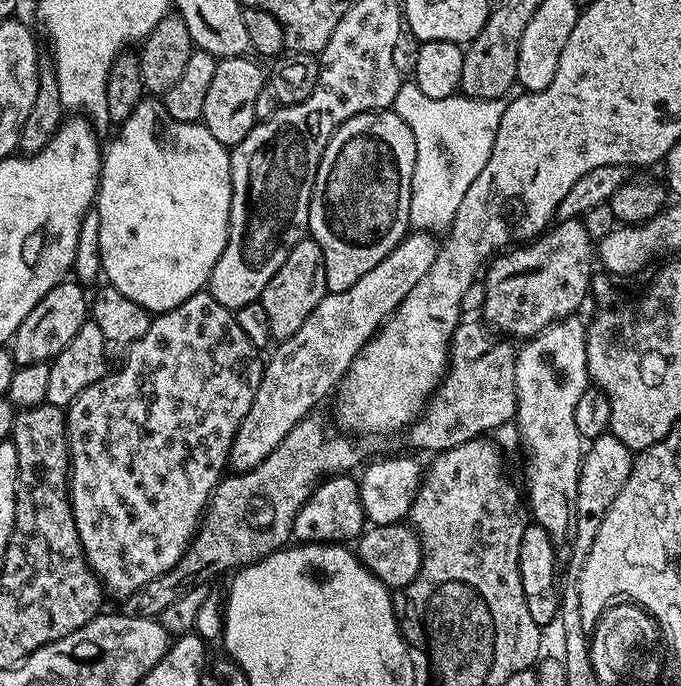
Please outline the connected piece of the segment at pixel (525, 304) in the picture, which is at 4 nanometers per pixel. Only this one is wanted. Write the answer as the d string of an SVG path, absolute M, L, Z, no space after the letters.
M583 219L553 223L531 242L501 251L487 265L483 277L483 319L508 338L537 336L555 320L564 320L581 311L580 303L587 298L588 283L592 280L592 264L594 268L594 242L586 234Z

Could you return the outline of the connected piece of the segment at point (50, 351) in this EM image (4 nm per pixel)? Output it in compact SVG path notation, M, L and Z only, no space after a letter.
M66 278L61 284L54 286L54 290L50 290L50 294L46 294L46 298L42 298L42 302L38 302L38 306L30 310L30 314L26 314L22 326L18 326L10 341L13 360L20 366L49 363L55 356L62 354L66 346L70 346L70 338L78 334L78 326L85 324L89 318L90 296L85 285Z

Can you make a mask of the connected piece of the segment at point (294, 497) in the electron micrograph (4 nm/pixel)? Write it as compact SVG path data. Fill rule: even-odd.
M316 415L303 416L286 434L286 438L282 438L282 442L274 446L271 454L262 462L258 462L258 466L254 466L248 472L233 471L221 479L208 500L208 507L191 544L184 551L184 557L166 574L154 578L146 587L139 588L134 594L123 597L123 615L158 618L162 610L170 606L170 602L182 598L182 594L194 590L200 584L208 584L211 576L216 576L219 572L231 573L233 570L243 568L246 564L258 562L272 552L278 551L279 548L285 547L293 539L294 518L298 518L298 510L302 510L302 506L310 498L310 494L316 490L321 479L329 474L355 473L369 459L368 444L364 441L367 439L345 434Z

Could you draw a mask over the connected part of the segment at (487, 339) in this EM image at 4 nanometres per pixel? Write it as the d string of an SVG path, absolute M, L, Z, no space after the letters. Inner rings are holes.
M462 322L456 327L452 345L448 348L448 371L444 373L444 379L436 387L424 411L407 429L409 442L416 448L425 448L428 454L445 452L454 446L462 446L462 442L481 439L485 434L492 434L488 432L495 428L503 424L511 425L515 421L517 349L511 348L507 339L497 338L483 323L480 324Z

